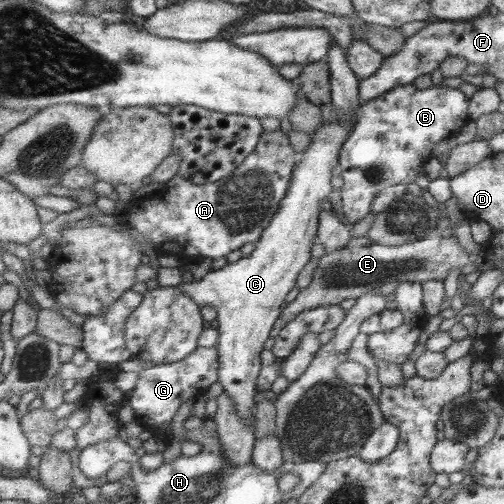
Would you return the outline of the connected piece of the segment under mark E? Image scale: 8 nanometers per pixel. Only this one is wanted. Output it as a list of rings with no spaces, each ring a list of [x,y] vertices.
[[[438,230],[429,231],[421,240],[402,244],[401,246],[382,246],[372,243],[366,236],[352,238],[341,250],[325,253],[317,259],[314,277],[310,285],[301,290],[298,296],[282,310],[276,324],[271,330],[271,338],[276,339],[280,330],[294,320],[302,311],[310,310],[319,305],[338,305],[343,300],[366,295],[368,292],[393,281],[420,282],[428,280],[444,281],[451,269],[468,270],[473,258],[460,246],[457,238],[442,238]]]

